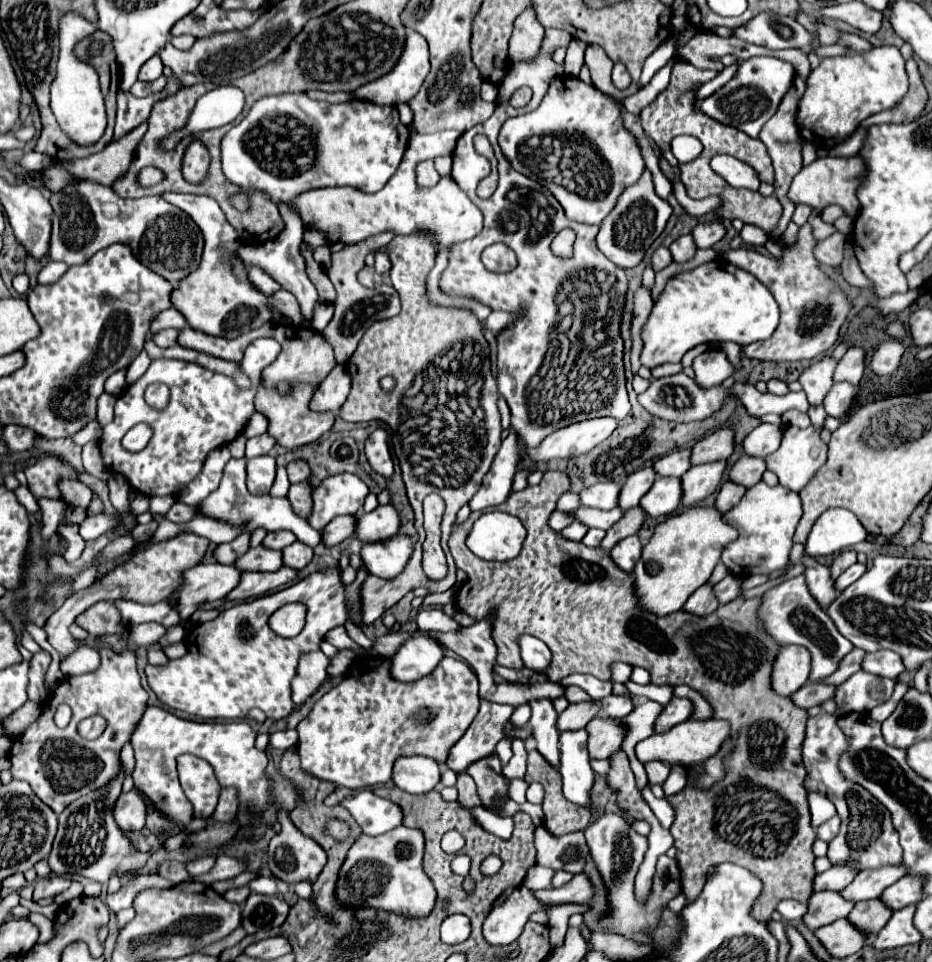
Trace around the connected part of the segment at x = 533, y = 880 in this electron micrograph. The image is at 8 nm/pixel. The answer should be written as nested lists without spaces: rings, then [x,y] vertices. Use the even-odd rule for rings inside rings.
[[[533,866],[525,880],[523,886],[527,886],[529,890],[545,890],[551,888],[551,878],[553,878],[553,870],[551,868],[543,868],[543,866]]]

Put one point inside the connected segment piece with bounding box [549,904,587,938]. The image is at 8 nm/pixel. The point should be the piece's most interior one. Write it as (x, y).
(558, 915)

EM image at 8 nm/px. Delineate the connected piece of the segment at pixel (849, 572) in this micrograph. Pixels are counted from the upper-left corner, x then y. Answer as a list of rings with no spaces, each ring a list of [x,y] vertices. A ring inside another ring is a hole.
[[[853,564],[853,566],[849,566],[849,568],[835,580],[835,584],[833,584],[835,590],[841,592],[841,590],[847,588],[851,582],[855,582],[863,572],[865,572],[865,566],[863,566],[863,564]]]

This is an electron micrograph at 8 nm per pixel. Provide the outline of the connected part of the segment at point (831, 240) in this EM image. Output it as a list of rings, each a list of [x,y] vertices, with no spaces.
[[[839,231],[831,234],[825,240],[819,240],[815,246],[815,258],[825,266],[839,266],[841,264],[841,236]]]

